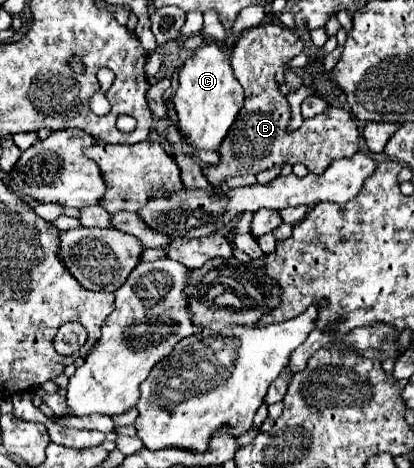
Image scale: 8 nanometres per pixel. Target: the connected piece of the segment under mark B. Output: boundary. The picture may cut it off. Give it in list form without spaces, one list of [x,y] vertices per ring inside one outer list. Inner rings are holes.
[[[274,22],[254,26],[238,36],[232,48],[232,68],[242,88],[248,88],[248,100],[236,116],[232,130],[228,130],[224,142],[220,144],[220,162],[202,168],[212,186],[220,188],[220,184],[230,176],[260,174],[282,164],[304,164],[312,174],[322,174],[332,160],[350,158],[354,152],[358,152],[360,128],[356,124],[356,118],[350,116],[350,112],[344,108],[328,106],[322,114],[306,118],[298,130],[288,130],[290,106],[288,98],[280,92],[276,72],[294,56],[298,56],[302,48],[302,38],[298,38],[286,26]]]

